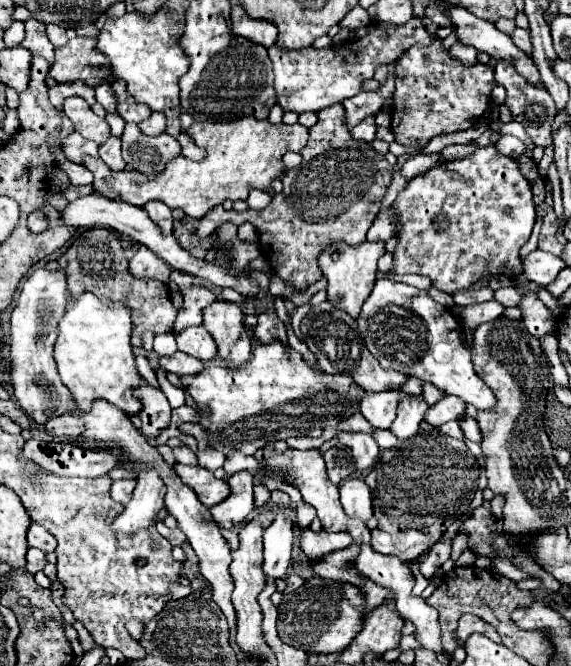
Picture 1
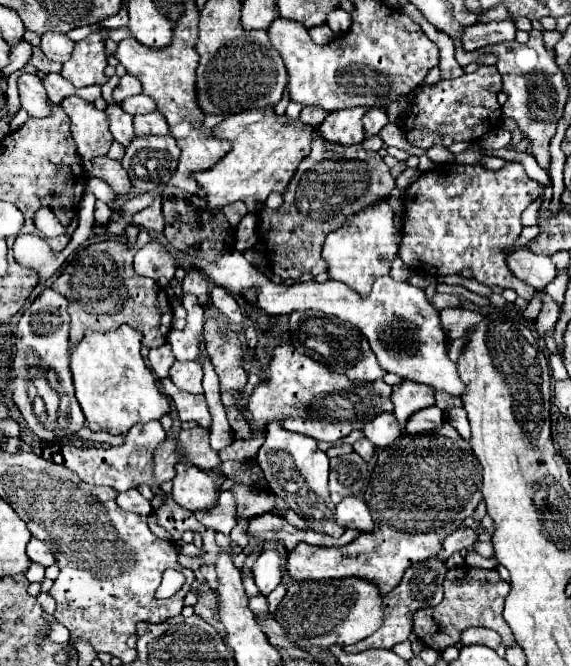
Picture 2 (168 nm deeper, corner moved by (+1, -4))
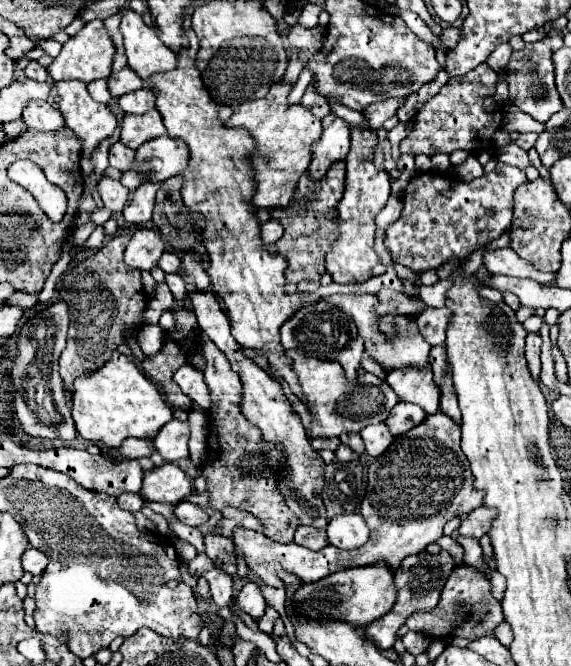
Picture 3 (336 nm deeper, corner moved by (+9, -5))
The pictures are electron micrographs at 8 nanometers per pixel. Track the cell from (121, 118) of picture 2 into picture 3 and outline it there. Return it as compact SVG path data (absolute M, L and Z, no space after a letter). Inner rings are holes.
M116 140L112 146L110 146L110 166L118 168L118 170L130 170L132 168L132 158L134 158L134 150L130 150L128 146L120 144L120 140Z

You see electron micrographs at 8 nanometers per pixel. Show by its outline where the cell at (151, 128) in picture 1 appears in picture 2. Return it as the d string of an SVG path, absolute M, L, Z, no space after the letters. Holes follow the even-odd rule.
M158 111L146 113L146 115L136 115L134 117L134 127L136 127L138 137L144 137L144 135L168 135L170 133L164 115L158 113Z

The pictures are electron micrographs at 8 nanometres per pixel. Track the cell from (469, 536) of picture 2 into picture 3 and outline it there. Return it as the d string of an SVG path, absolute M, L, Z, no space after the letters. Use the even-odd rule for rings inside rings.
M480 506L480 508L476 508L474 512L470 512L462 520L462 524L458 528L458 534L466 536L466 538L476 538L478 540L478 538L482 538L488 532L492 518L494 518L494 510Z

